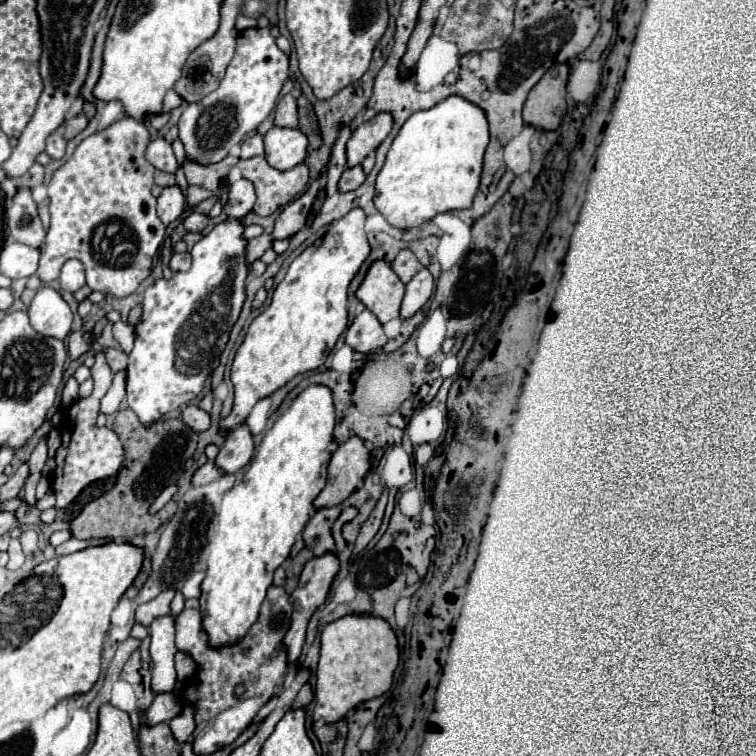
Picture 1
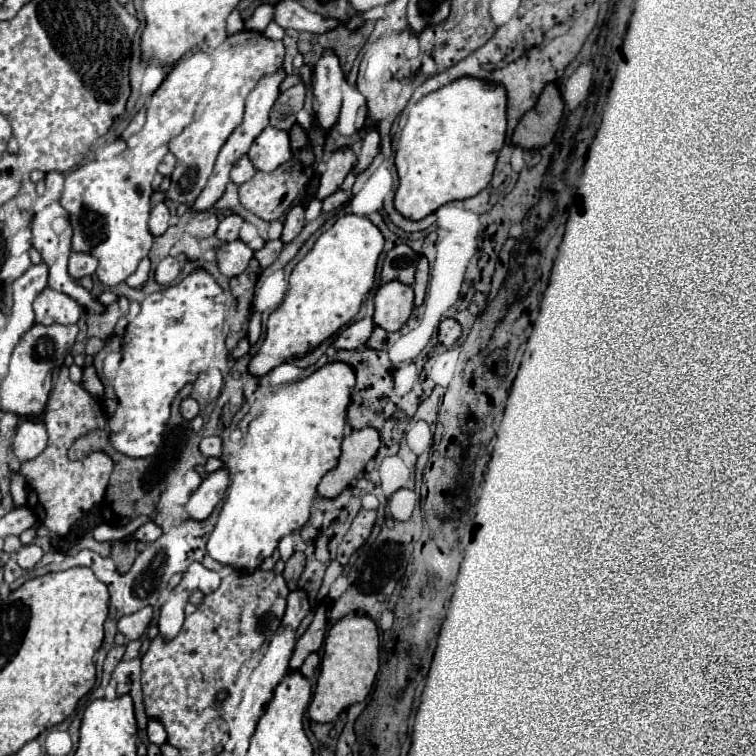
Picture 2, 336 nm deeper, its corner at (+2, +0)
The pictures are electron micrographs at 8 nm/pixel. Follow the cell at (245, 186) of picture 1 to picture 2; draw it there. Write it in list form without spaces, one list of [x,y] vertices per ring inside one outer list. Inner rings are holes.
[[[227,215],[221,223],[219,223],[219,227],[217,227],[217,237],[221,239],[221,241],[235,241],[235,239],[239,239],[239,229],[241,229],[241,225],[243,225],[245,221],[243,221],[243,217],[239,217],[239,215]]]

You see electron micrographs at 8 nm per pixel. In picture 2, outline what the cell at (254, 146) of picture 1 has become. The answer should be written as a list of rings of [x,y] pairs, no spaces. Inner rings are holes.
[[[245,155],[245,157],[241,157],[241,161],[237,161],[237,165],[233,165],[233,169],[231,169],[231,181],[237,183],[237,185],[241,185],[241,183],[249,181],[255,175],[255,171],[257,169],[249,161],[249,157]]]

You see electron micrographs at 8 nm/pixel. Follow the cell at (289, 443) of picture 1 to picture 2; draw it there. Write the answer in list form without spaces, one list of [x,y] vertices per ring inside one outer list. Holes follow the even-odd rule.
[[[327,363],[297,383],[283,385],[279,391],[265,399],[263,411],[249,423],[239,453],[237,469],[231,477],[227,499],[219,513],[217,525],[207,541],[207,553],[221,565],[239,569],[243,575],[253,573],[261,563],[273,555],[279,541],[285,535],[301,529],[309,521],[309,509],[317,495],[317,485],[329,469],[339,463],[341,439],[345,429],[345,411],[351,399],[351,387],[355,385],[355,373],[345,363]]]

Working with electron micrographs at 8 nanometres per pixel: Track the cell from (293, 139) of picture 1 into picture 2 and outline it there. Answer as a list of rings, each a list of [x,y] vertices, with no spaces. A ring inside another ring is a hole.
[[[265,127],[249,149],[249,159],[259,171],[273,171],[291,159],[289,133],[277,127]]]

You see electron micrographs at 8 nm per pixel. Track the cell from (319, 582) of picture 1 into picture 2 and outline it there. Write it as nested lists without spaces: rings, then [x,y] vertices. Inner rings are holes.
[[[295,589],[289,593],[287,597],[287,611],[285,611],[285,617],[277,629],[277,633],[273,635],[259,667],[253,671],[253,675],[249,677],[249,683],[245,687],[245,693],[243,693],[243,701],[233,717],[233,721],[229,721],[229,735],[231,739],[235,741],[235,755],[243,755],[247,749],[249,749],[249,739],[253,737],[255,733],[255,727],[257,727],[257,721],[261,719],[261,713],[265,713],[265,705],[269,705],[271,697],[273,697],[273,689],[277,689],[277,681],[281,681],[281,677],[285,677],[287,673],[287,665],[289,665],[289,659],[291,659],[291,653],[293,653],[293,647],[295,647],[295,631],[299,627],[299,623],[303,621],[303,617],[309,613],[309,599],[307,599],[307,591],[305,589]]]

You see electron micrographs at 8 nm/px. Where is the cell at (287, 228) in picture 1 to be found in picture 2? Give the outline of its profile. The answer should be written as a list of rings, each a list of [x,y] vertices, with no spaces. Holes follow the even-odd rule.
[[[301,205],[291,207],[283,221],[283,235],[281,235],[281,241],[283,241],[283,243],[293,241],[293,239],[299,235],[299,231],[303,229],[303,225],[305,225],[303,207],[301,207]]]

